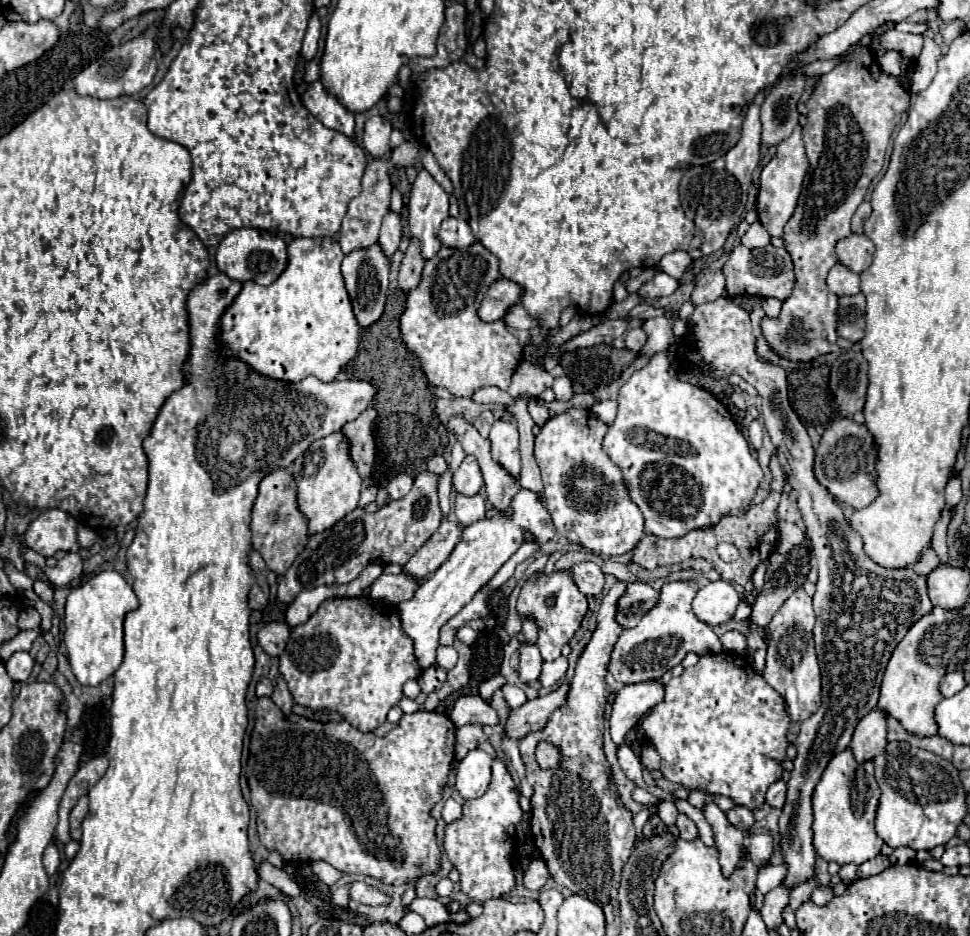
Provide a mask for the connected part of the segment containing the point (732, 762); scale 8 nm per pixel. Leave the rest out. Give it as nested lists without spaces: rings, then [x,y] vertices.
[[[730,652],[700,656],[698,664],[686,668],[682,676],[670,678],[666,684],[664,700],[650,710],[642,720],[642,728],[648,740],[662,756],[660,772],[666,780],[672,780],[686,790],[706,790],[710,794],[722,794],[734,800],[734,804],[758,810],[764,804],[764,796],[770,784],[782,778],[782,762],[788,758],[786,732],[790,718],[782,696],[744,660]]]

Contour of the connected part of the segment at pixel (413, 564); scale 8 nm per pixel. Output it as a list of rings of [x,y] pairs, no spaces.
[[[444,518],[432,538],[410,558],[406,566],[402,566],[402,570],[410,572],[418,580],[426,574],[432,574],[440,564],[448,560],[454,546],[458,544],[458,538],[462,538],[462,526]]]

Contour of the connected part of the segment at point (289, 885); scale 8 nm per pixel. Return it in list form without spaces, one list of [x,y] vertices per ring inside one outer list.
[[[268,860],[256,862],[256,870],[258,870],[260,880],[266,880],[268,884],[272,884],[272,886],[280,888],[284,894],[298,898],[300,888],[298,888],[298,884],[296,884],[296,882],[292,882],[292,878],[290,878],[284,870],[280,870],[280,868],[272,866]]]

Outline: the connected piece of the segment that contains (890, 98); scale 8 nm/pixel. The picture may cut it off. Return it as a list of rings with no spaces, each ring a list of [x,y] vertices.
[[[854,48],[854,52],[848,56],[846,64],[836,66],[832,72],[824,74],[820,78],[820,84],[816,86],[814,94],[808,100],[808,124],[804,126],[804,144],[806,144],[806,156],[810,160],[808,174],[802,184],[802,194],[798,198],[798,206],[788,220],[784,228],[784,248],[794,260],[796,270],[796,286],[792,296],[782,304],[782,312],[778,320],[764,318],[762,320],[762,332],[764,338],[770,342],[770,346],[788,360],[800,360],[808,362],[812,358],[818,358],[828,352],[840,352],[836,340],[836,308],[838,308],[838,296],[828,290],[826,276],[830,268],[838,264],[836,256],[836,242],[840,238],[850,236],[850,220],[864,200],[874,176],[884,166],[886,148],[890,142],[890,136],[894,128],[900,124],[902,114],[908,110],[910,94],[898,86],[898,82],[892,76],[886,76],[880,66],[876,64],[874,56],[864,48]]]

